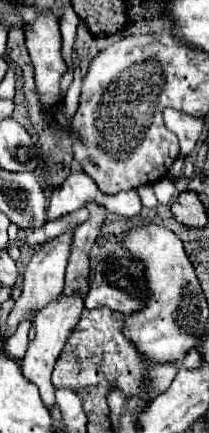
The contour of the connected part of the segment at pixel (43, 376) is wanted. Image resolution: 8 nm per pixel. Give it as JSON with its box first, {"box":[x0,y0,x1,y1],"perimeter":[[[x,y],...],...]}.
{"box":[21,293,83,407],"perimeter":[[[61,293],[57,299],[53,299],[51,303],[47,303],[47,307],[43,307],[43,309],[37,313],[35,321],[33,321],[37,335],[35,335],[35,339],[29,343],[29,349],[27,349],[27,353],[25,353],[25,357],[23,357],[21,369],[23,369],[23,373],[27,375],[27,379],[39,387],[41,399],[43,399],[43,403],[45,403],[47,407],[53,407],[53,403],[55,403],[55,387],[51,385],[53,365],[55,365],[55,361],[57,361],[57,357],[59,357],[59,353],[61,353],[65,341],[67,341],[67,335],[69,335],[71,329],[77,325],[79,317],[81,317],[81,311],[83,311],[83,295],[81,295],[81,293],[71,293],[71,295]]]}

